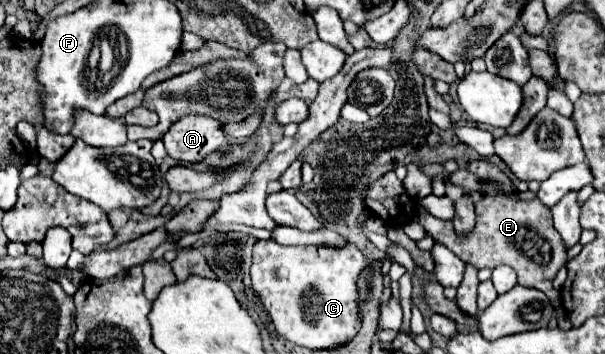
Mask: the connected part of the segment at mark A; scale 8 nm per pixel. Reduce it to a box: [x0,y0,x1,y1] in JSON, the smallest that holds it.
[162,116,228,164]

